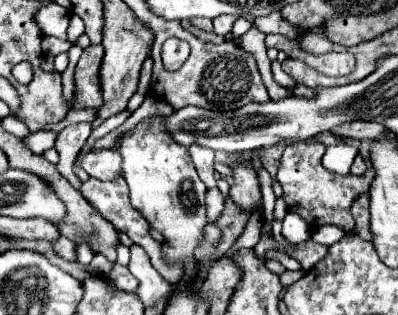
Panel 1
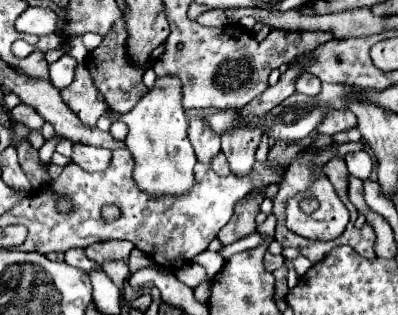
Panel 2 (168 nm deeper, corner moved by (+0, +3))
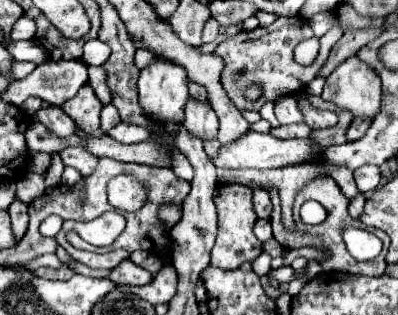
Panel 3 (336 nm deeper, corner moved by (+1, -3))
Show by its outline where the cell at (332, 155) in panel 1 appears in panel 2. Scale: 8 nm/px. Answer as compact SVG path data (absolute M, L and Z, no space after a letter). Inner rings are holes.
M358 150L358 152L350 152L344 156L344 162L348 166L348 172L356 178L368 178L370 176L370 170L372 170L372 156L364 150Z

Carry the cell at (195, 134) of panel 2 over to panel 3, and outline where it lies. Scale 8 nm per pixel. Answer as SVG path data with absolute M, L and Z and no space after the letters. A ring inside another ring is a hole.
M193 96L187 98L183 126L187 126L187 130L191 130L191 134L195 134L203 140L217 138L217 130L219 130L217 114L211 108L211 104L209 102L199 102Z

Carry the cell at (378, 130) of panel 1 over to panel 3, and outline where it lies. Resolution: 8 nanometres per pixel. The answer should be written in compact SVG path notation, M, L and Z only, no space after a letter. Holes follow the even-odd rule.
M301 98L297 104L299 104L299 110L305 116L305 124L311 126L313 130L329 128L329 126L335 126L337 124L337 114L327 112L327 110L317 110L317 108L309 106L309 102L305 98Z

